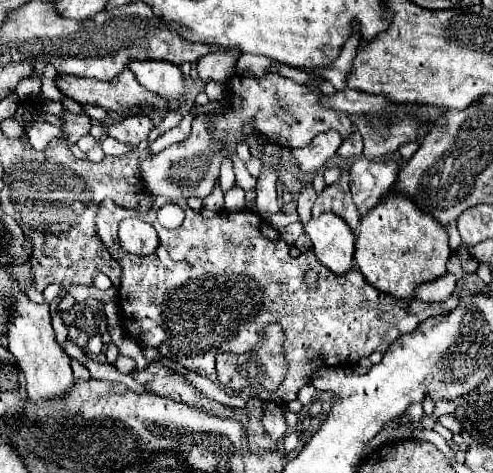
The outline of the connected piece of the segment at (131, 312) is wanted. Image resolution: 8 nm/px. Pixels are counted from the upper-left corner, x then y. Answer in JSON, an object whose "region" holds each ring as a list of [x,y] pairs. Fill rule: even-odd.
{"region":[[[157,198],[155,206],[149,214],[141,218],[155,226],[159,234],[159,248],[151,256],[135,256],[121,250],[117,244],[117,222],[121,216],[131,216],[129,208],[115,206],[111,200],[103,200],[99,204],[99,214],[95,218],[97,238],[105,244],[105,248],[113,254],[113,258],[123,266],[121,288],[119,288],[119,306],[123,316],[123,328],[129,338],[133,338],[143,348],[157,348],[163,358],[179,362],[191,372],[203,374],[217,384],[215,372],[215,354],[231,352],[231,354],[251,354],[255,346],[263,342],[265,328],[273,322],[281,324],[287,342],[287,378],[281,382],[279,390],[269,394],[271,402],[279,402],[281,406],[289,404],[297,398],[299,390],[309,384],[315,372],[322,368],[331,368],[339,364],[357,364],[361,358],[371,356],[371,352],[385,352],[395,338],[403,334],[411,334],[423,320],[439,314],[449,314],[459,306],[461,296],[453,294],[447,302],[427,304],[421,300],[395,300],[375,288],[371,288],[359,270],[351,270],[343,276],[331,274],[315,254],[309,250],[297,258],[293,258],[287,250],[289,246],[283,242],[279,232],[271,228],[259,214],[255,212],[219,212],[213,218],[201,218],[195,210],[183,204],[185,222],[177,230],[167,230],[157,226],[157,208],[163,206],[163,200]],[[307,270],[317,272],[317,286],[309,288],[305,284]]]}

